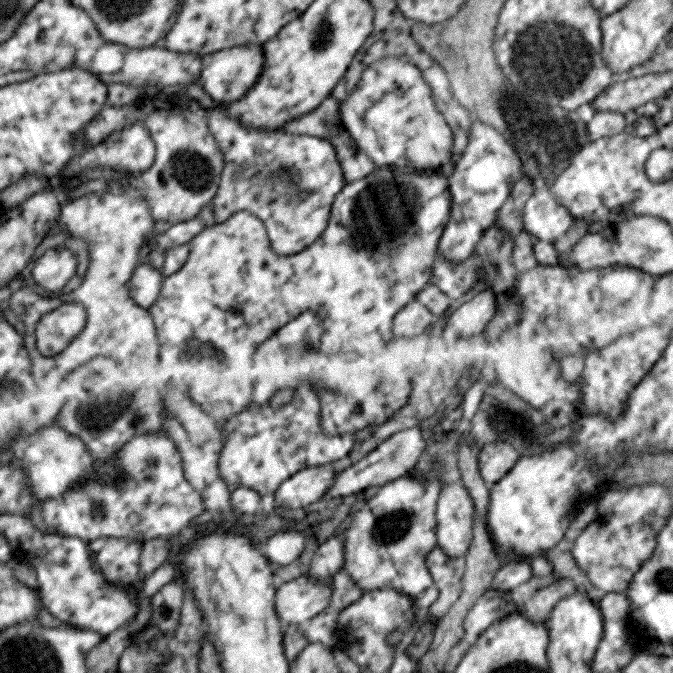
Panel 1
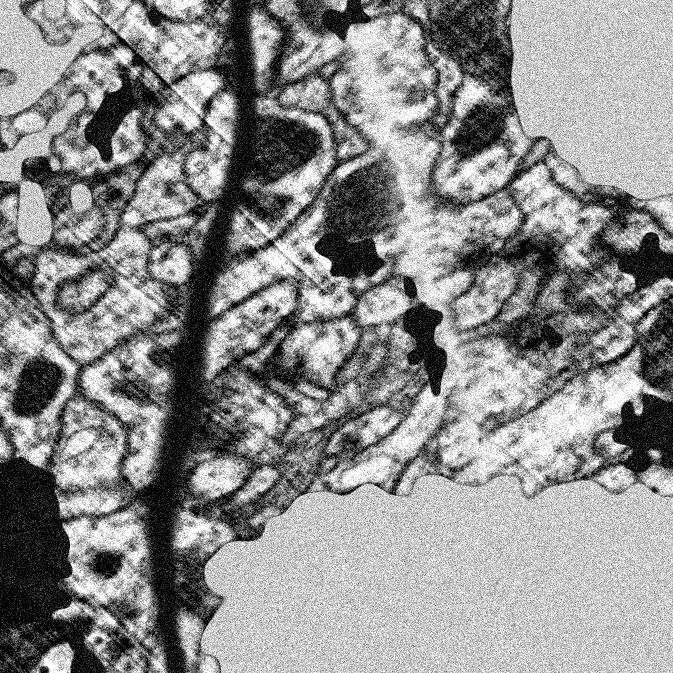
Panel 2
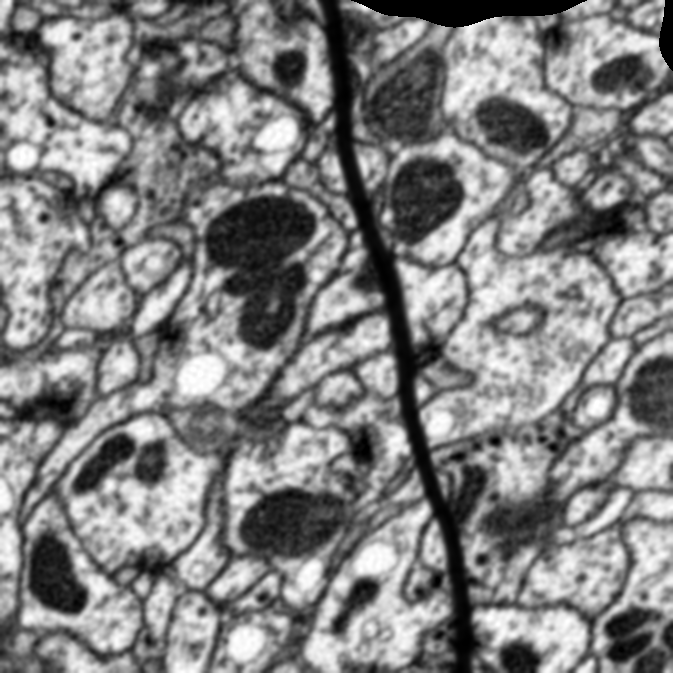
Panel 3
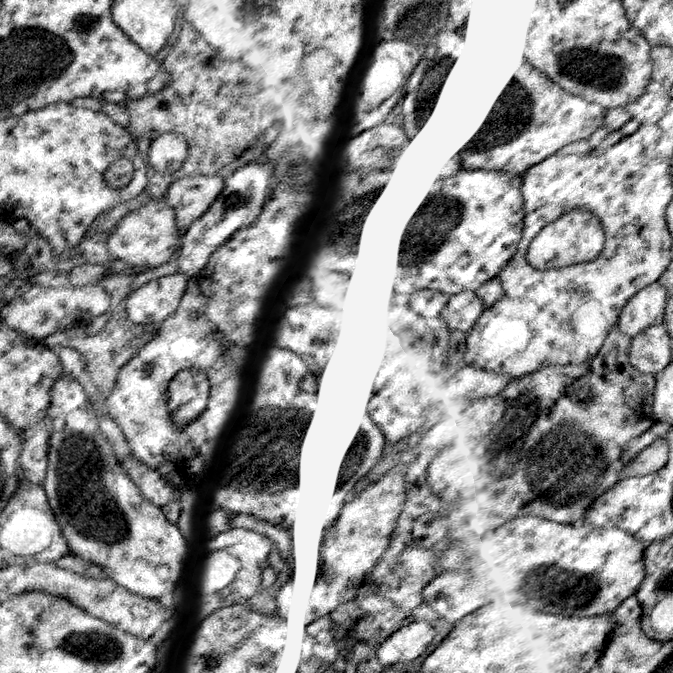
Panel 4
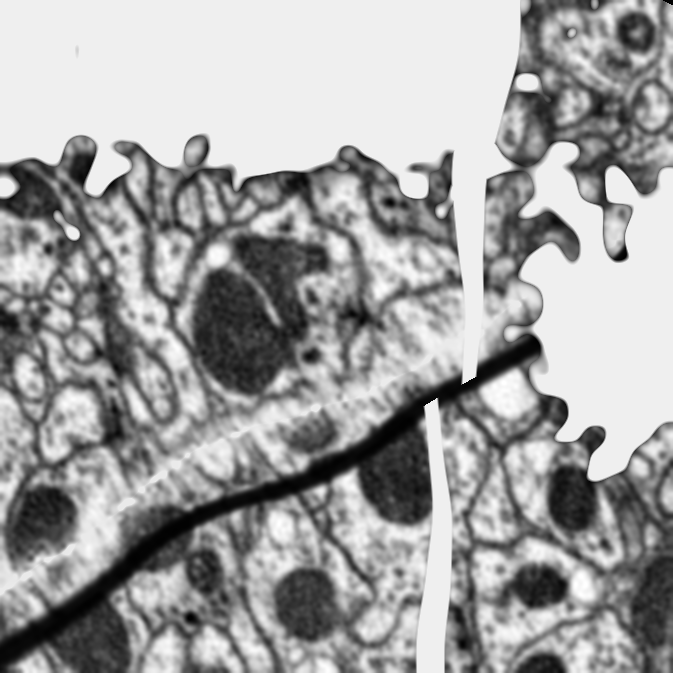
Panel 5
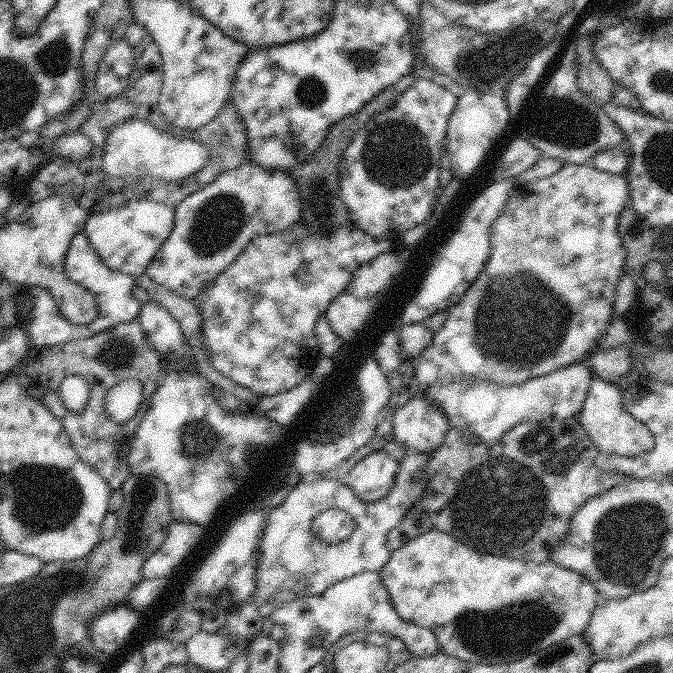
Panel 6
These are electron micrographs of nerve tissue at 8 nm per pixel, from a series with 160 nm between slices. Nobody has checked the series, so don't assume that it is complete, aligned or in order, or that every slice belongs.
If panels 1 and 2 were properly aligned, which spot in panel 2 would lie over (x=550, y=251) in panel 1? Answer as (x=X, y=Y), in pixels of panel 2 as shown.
(x=543, y=235)

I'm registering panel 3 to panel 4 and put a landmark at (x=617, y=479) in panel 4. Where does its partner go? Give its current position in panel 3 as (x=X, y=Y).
(x=563, y=537)

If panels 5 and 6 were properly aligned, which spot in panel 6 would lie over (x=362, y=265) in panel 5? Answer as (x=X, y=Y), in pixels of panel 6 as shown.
(x=181, y=411)

